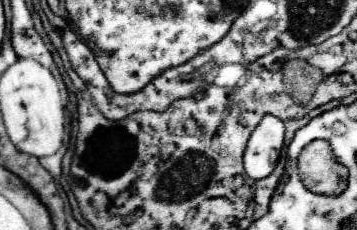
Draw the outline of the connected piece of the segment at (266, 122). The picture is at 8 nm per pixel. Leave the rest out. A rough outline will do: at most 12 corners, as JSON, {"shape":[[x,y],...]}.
{"shape":[[265,115],[243,153],[245,173],[263,179],[283,147],[283,121]]}

